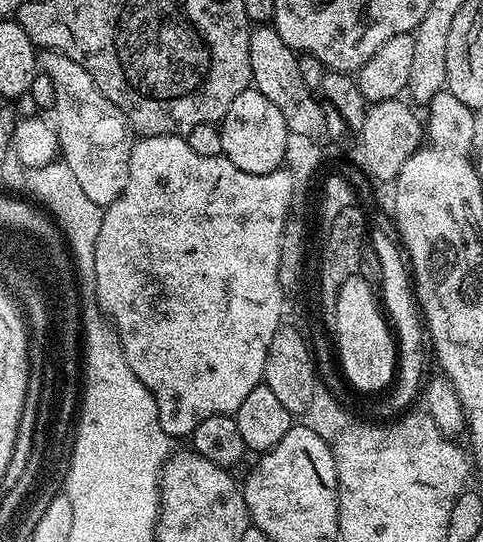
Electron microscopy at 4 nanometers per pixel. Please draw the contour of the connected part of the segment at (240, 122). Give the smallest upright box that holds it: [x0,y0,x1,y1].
[218,89,289,175]

